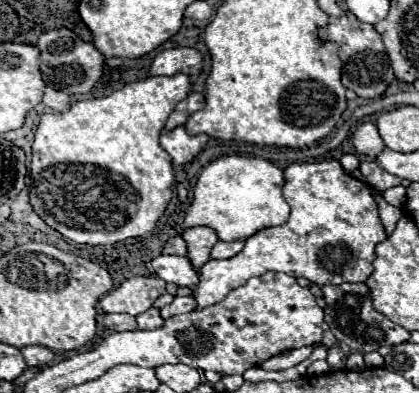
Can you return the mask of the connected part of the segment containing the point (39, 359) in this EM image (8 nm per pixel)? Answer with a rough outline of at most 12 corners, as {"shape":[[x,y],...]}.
{"shape":[[43,345],[21,349],[29,367],[51,365],[55,355]]}

